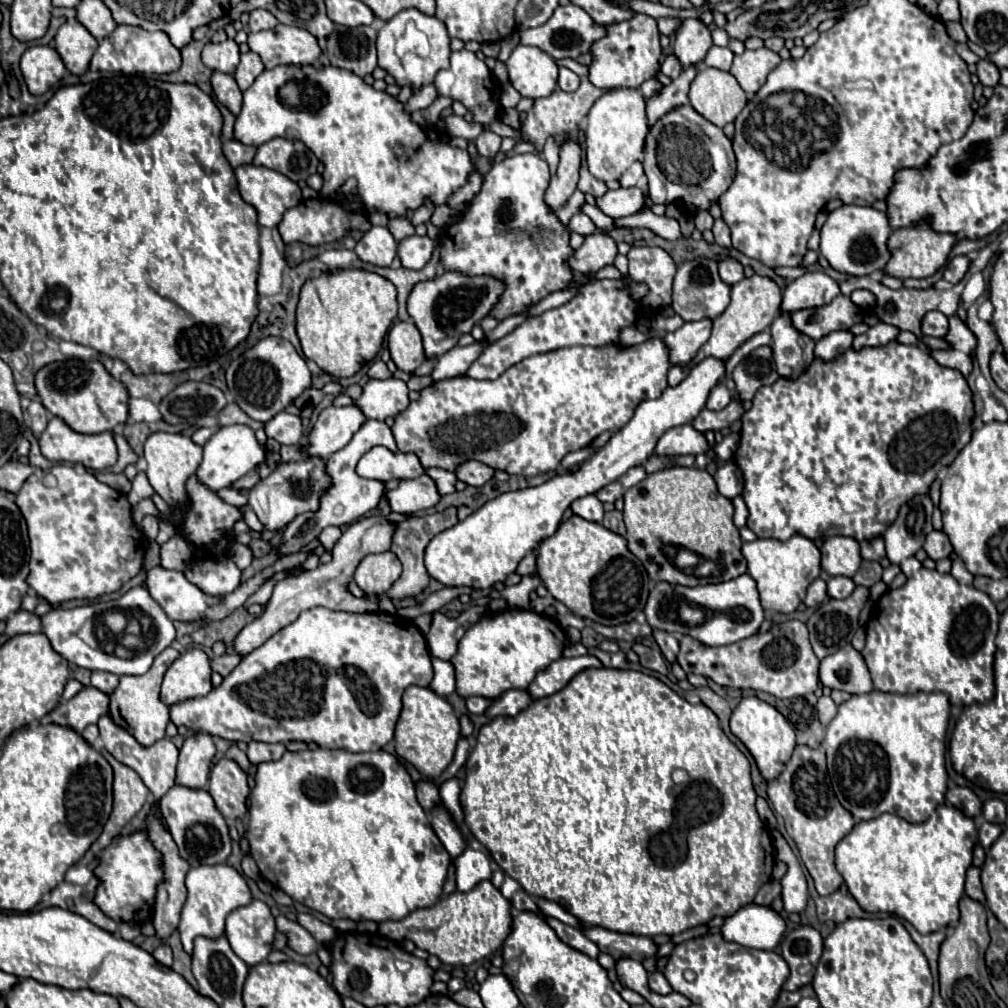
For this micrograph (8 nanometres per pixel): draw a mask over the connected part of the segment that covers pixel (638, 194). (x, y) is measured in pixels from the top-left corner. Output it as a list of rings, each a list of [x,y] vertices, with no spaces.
[[[621,187],[615,191],[607,191],[605,197],[597,199],[597,205],[605,215],[619,219],[637,213],[645,205],[645,195],[641,187],[629,187],[629,189]]]

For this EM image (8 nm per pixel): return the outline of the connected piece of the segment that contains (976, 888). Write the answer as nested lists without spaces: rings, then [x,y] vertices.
[[[973,865],[973,867],[967,869],[965,893],[967,893],[971,899],[975,899],[975,901],[985,903],[985,895],[983,895],[983,889],[981,889],[981,879],[979,879],[979,875],[981,875],[981,869],[979,869],[979,867]]]

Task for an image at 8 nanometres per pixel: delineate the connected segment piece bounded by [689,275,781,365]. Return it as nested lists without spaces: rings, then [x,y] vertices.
[[[753,275],[753,277],[745,277],[739,283],[733,283],[731,285],[731,303],[719,317],[713,319],[713,329],[711,329],[709,341],[699,349],[697,357],[689,365],[697,365],[697,361],[701,361],[701,357],[719,357],[723,361],[729,359],[733,355],[733,349],[737,349],[737,345],[741,345],[741,341],[747,341],[749,337],[753,337],[753,333],[765,331],[771,325],[771,321],[779,315],[779,305],[781,305],[781,287],[769,277]]]

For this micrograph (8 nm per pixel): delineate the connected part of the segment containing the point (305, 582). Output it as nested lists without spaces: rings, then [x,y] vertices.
[[[379,513],[367,515],[367,517],[351,523],[343,531],[343,535],[335,543],[335,547],[331,549],[333,559],[329,563],[323,563],[313,571],[301,571],[297,575],[289,575],[275,585],[273,595],[271,595],[263,615],[257,617],[247,627],[243,627],[243,631],[237,635],[235,651],[241,653],[241,655],[251,653],[259,645],[263,645],[271,635],[275,635],[279,629],[293,623],[299,617],[301,611],[307,611],[307,609],[313,609],[313,607],[327,607],[331,611],[349,611],[349,613],[377,613],[379,605],[353,597],[351,591],[349,591],[349,583],[353,581],[353,571],[357,569],[357,565],[361,563],[361,559],[365,555],[389,551],[391,537],[393,537],[393,525],[395,523],[385,521],[383,515],[379,515]]]

